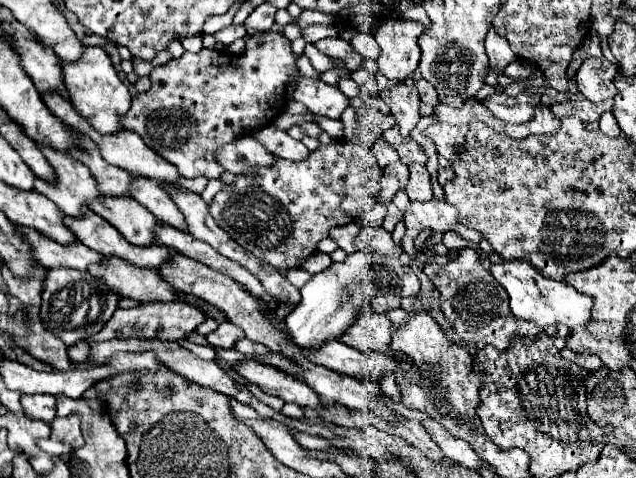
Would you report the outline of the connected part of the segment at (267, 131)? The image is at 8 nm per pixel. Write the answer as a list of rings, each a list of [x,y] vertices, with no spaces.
[[[265,125],[261,131],[251,133],[253,139],[257,139],[271,155],[283,157],[283,159],[305,159],[309,155],[307,147],[301,141],[291,139],[285,131],[277,129],[275,125]]]

